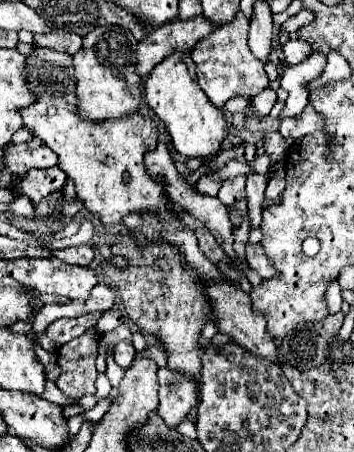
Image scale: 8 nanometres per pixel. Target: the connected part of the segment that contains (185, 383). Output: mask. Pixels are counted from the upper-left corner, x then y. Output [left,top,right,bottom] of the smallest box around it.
[158,367,200,429]

